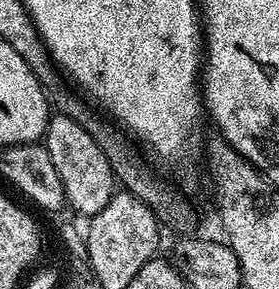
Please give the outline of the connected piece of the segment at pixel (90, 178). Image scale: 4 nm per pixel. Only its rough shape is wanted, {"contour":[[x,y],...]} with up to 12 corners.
{"contour":[[54,112],[44,145],[66,206],[87,216],[116,192],[101,141]]}

